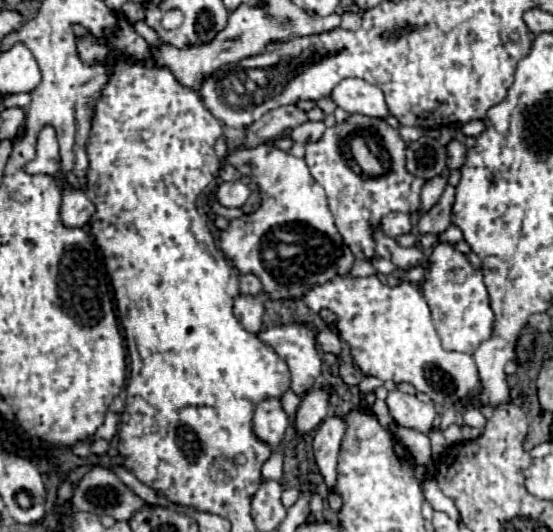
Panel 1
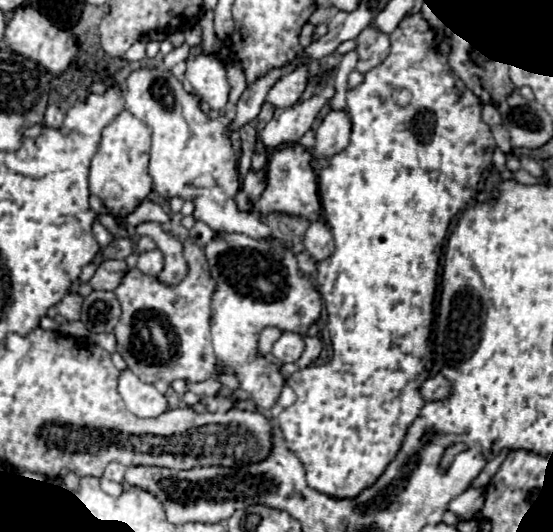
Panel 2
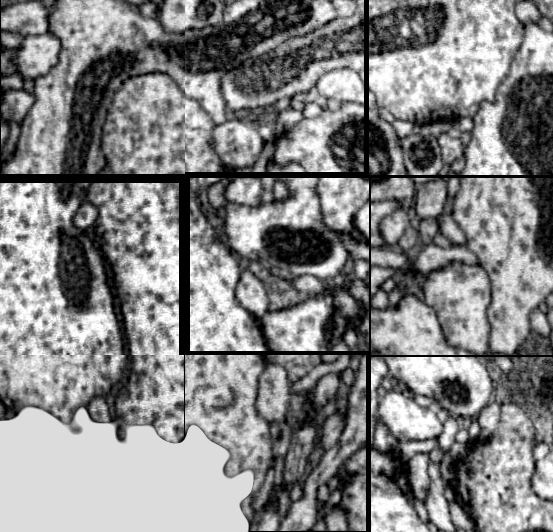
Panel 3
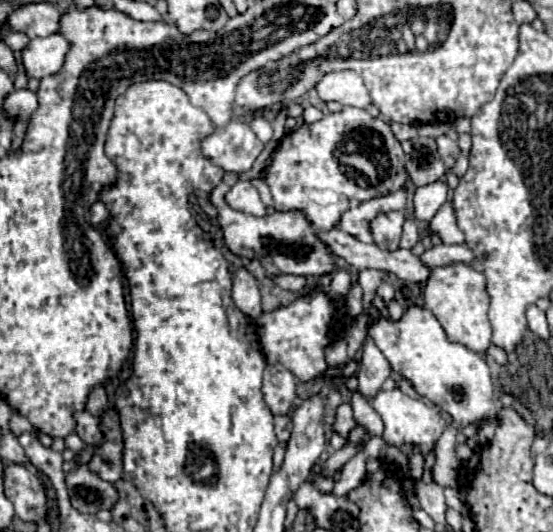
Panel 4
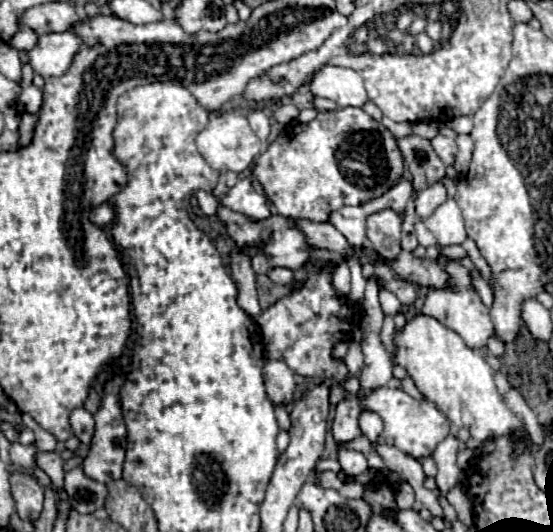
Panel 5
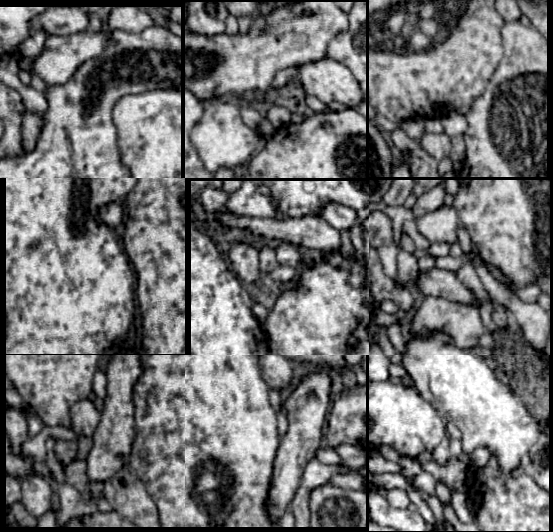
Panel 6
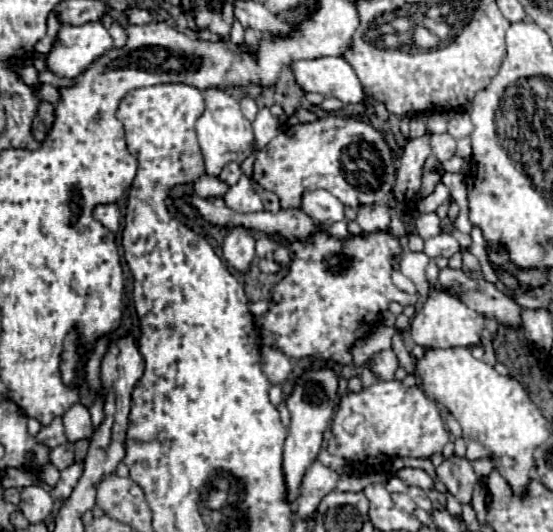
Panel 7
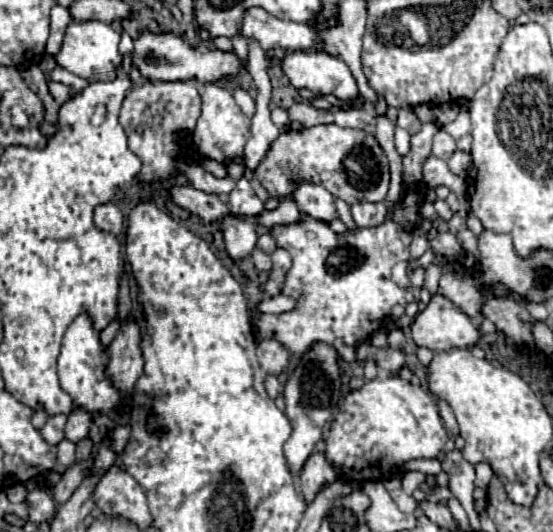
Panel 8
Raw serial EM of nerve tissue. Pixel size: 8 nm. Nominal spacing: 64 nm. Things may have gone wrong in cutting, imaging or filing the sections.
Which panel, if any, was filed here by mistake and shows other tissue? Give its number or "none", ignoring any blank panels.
none

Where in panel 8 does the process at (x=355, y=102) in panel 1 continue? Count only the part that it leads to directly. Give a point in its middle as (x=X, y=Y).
(x=320, y=73)

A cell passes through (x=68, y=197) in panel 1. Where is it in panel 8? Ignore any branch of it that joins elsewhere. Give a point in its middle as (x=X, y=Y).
(x=108, y=216)

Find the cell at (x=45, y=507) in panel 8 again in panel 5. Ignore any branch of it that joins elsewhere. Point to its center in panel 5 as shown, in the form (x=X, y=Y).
(x=29, y=496)

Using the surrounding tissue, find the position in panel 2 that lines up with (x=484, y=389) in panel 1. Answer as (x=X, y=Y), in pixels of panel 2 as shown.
(x=129, y=75)

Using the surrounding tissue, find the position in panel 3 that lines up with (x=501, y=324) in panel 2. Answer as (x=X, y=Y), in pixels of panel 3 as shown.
(x=41, y=300)

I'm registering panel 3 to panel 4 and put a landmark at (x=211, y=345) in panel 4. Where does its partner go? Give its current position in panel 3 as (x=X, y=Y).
(x=217, y=340)

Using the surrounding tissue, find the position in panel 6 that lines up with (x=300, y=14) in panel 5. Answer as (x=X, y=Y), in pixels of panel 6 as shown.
(x=297, y=15)

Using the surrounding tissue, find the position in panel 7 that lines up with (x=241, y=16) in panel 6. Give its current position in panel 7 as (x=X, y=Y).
(x=244, y=15)

